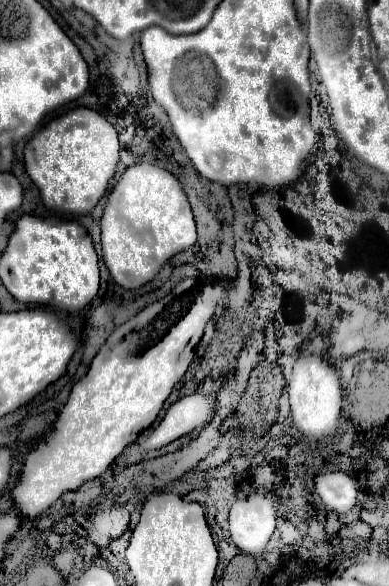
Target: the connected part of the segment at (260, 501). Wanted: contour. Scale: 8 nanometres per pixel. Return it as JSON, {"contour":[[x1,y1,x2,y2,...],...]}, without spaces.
{"contour":[[261,491,249,493,245,499,235,499,229,509,229,535,233,543,247,555,261,555,265,551,265,545,269,537,275,531,275,519,277,519,277,509,275,501,271,495,265,495]]}

